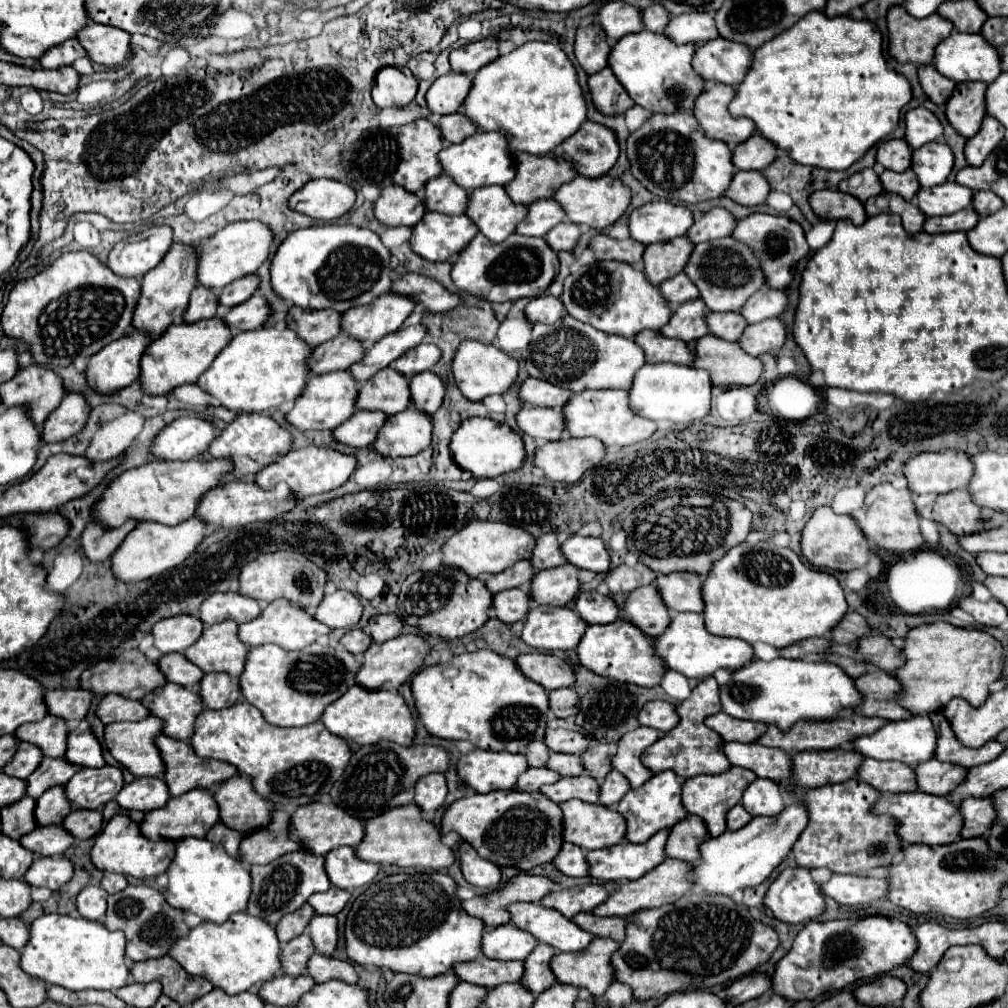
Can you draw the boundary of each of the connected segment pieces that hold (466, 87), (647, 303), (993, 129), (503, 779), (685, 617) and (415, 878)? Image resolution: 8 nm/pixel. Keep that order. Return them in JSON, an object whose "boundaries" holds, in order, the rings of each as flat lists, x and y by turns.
{"boundaries":[[[446,73,430,85,426,93,426,105,430,113,438,115,458,113,468,91,470,91,470,79,466,75]],[[594,261,584,271,570,273,564,281,562,303,570,317,626,339,644,329,656,331,670,321,670,309,660,291,646,281,642,271,620,261]],[[986,115,980,131,966,141,964,155,966,155,968,165,980,167,984,163,984,159,988,157,988,153,1002,141,1002,137,1004,137,1002,125,998,125,998,121,994,121,994,117]],[[474,749,458,761,460,779,476,793,494,789,512,789,516,779,528,769,526,755,506,751]],[[672,613,672,621,666,633,662,633,662,637,656,639,656,653,666,661,668,669,674,669,694,679,710,677,720,667,738,671,754,659,754,647,750,643,742,639,716,637,708,633,708,629,704,627,702,613]],[[396,873,378,883,372,883,356,901,346,919,346,951,352,961,366,967,370,963,378,967,390,967,396,973,416,973,422,977,434,977,448,973,456,963,474,961,482,955,482,933,486,925,478,917,470,917,462,909,458,899,458,885,446,873]]]}

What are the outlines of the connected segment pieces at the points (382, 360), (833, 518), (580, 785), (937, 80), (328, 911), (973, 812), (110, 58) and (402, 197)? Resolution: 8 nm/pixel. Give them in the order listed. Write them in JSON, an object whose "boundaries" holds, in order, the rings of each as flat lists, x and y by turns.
{"boundaries":[[[412,325,408,329,400,329,396,333,390,333,390,335,382,337,380,341,376,341,374,345,370,345,364,351,364,357,356,365,350,365,348,371,354,377,354,381,358,385,362,385,376,371,388,367,390,361,394,361,396,357,402,357,412,347,420,345,424,339,426,339,426,331,422,329,422,325]],[[818,507,814,511,814,515,810,517,810,521,806,523,806,527,802,531,802,553,818,569,852,571,852,569,862,567,868,571,870,577,876,577,884,567,882,557,870,549,868,539,864,535,864,531,860,529,860,525,856,525,854,517,838,515,832,511,832,507]],[[578,775,578,777,562,777,558,783,546,785,540,789,546,797,552,801,564,803,568,799,582,799,588,803,598,803,600,795,600,783,590,775]],[[922,65,922,67,918,67,918,79,920,79,920,85,922,85,924,93,926,93,926,95,930,97,930,101,934,101,936,105,944,105,944,103,950,99,954,87,956,87,954,81,942,77,932,65]],[[330,887,324,893,314,893,314,897,310,897,310,905,314,907,314,911,318,915,336,915,344,909,344,905,348,903,350,893,338,887]],[[968,797,960,805,962,805,962,817,964,817,962,837,986,835,998,817,992,797,982,797,982,799]],[[90,23,76,39,82,43,88,57,100,65,122,65,130,57,130,33,118,27]],[[400,185,382,189,380,197,374,201,374,217,386,227,414,227,424,213,422,199,414,193,406,193]]]}

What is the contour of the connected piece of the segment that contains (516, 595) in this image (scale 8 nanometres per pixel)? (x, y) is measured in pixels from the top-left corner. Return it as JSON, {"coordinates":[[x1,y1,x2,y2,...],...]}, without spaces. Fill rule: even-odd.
{"coordinates":[[506,589,494,595,494,617,504,623,522,621,530,611,530,591,528,589]]}

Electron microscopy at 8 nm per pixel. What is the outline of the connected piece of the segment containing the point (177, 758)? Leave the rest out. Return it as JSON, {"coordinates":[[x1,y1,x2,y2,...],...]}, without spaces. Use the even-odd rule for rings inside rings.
{"coordinates":[[162,733,156,739,156,747,160,749,160,755,162,755,164,765,166,765,166,783,168,783,168,789,170,789,172,797,178,797,178,795,186,793,190,789,196,789,196,785,214,791,220,783,238,775,238,771,234,771,234,765,230,765,230,763,212,763,208,759,202,759,202,757,196,755,196,751,190,747,188,741,168,737,166,733]]}

